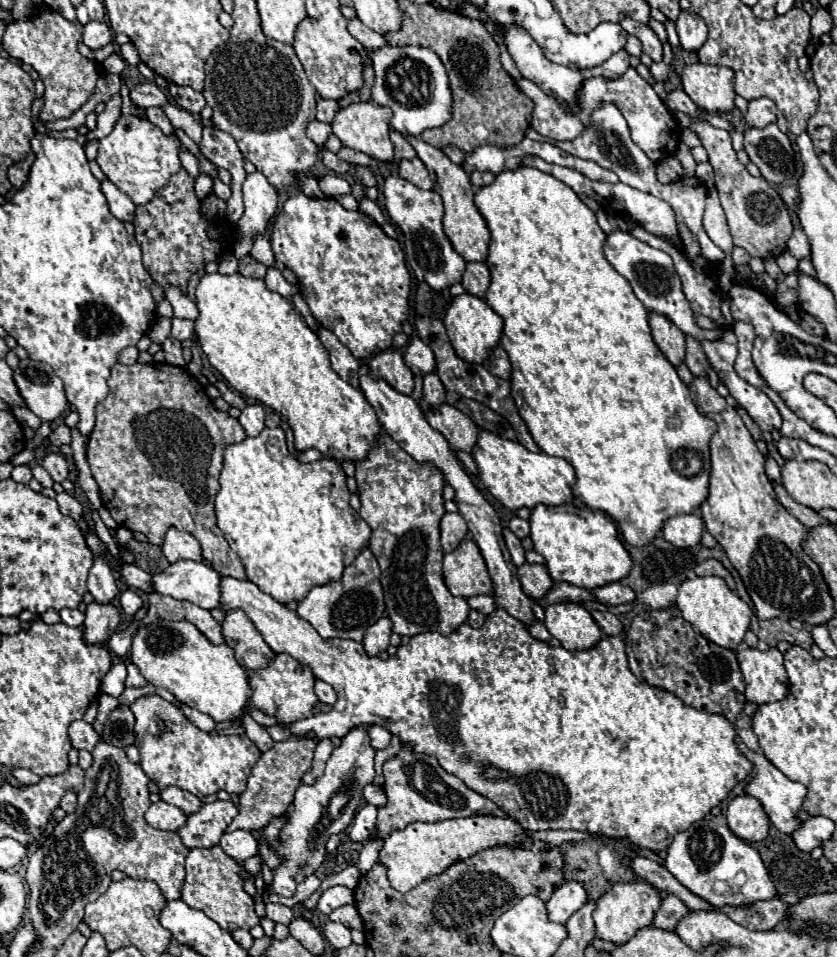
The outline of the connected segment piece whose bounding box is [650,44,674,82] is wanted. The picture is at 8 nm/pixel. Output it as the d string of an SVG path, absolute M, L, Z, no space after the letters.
M664 44L664 60L662 62L654 62L652 66L650 66L650 72L652 72L652 76L656 78L656 80L660 80L660 82L666 82L668 80L668 76L670 76L670 72L672 72L672 50L670 50L670 44Z

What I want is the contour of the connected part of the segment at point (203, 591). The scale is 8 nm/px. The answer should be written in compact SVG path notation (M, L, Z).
M178 560L166 570L152 574L152 588L176 600L192 600L202 608L220 606L220 574L202 562Z

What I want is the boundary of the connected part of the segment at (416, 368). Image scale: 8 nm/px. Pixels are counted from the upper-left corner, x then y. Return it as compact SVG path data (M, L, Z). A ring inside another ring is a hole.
M420 338L410 340L410 344L404 350L404 362L416 376L426 376L426 374L434 372L434 368L436 368L432 350Z

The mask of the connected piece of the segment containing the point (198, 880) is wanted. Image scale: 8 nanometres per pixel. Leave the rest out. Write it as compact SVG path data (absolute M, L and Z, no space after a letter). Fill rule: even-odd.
M220 846L212 848L194 848L186 856L186 878L182 884L182 900L202 910L208 918L220 924L220 928L234 932L236 928L250 930L252 926L260 924L254 908L250 908L250 894L244 890L244 880L240 878L240 864L232 860Z

